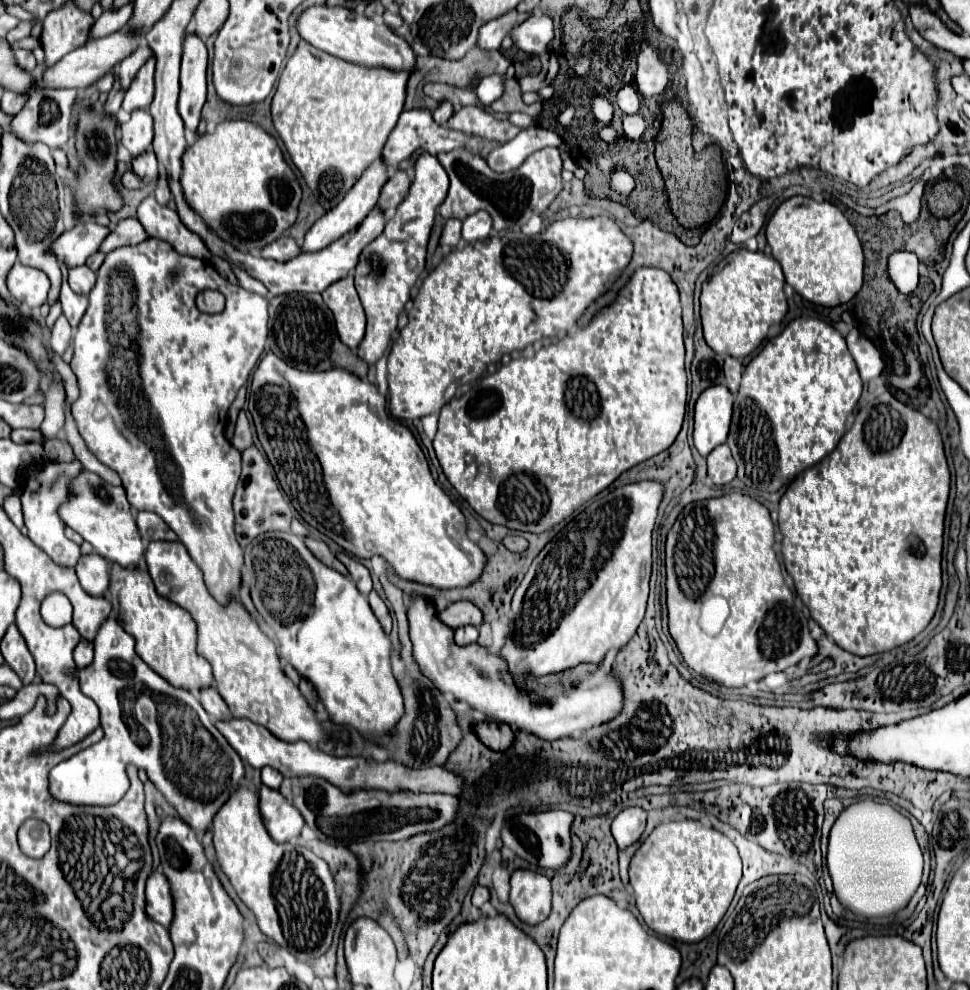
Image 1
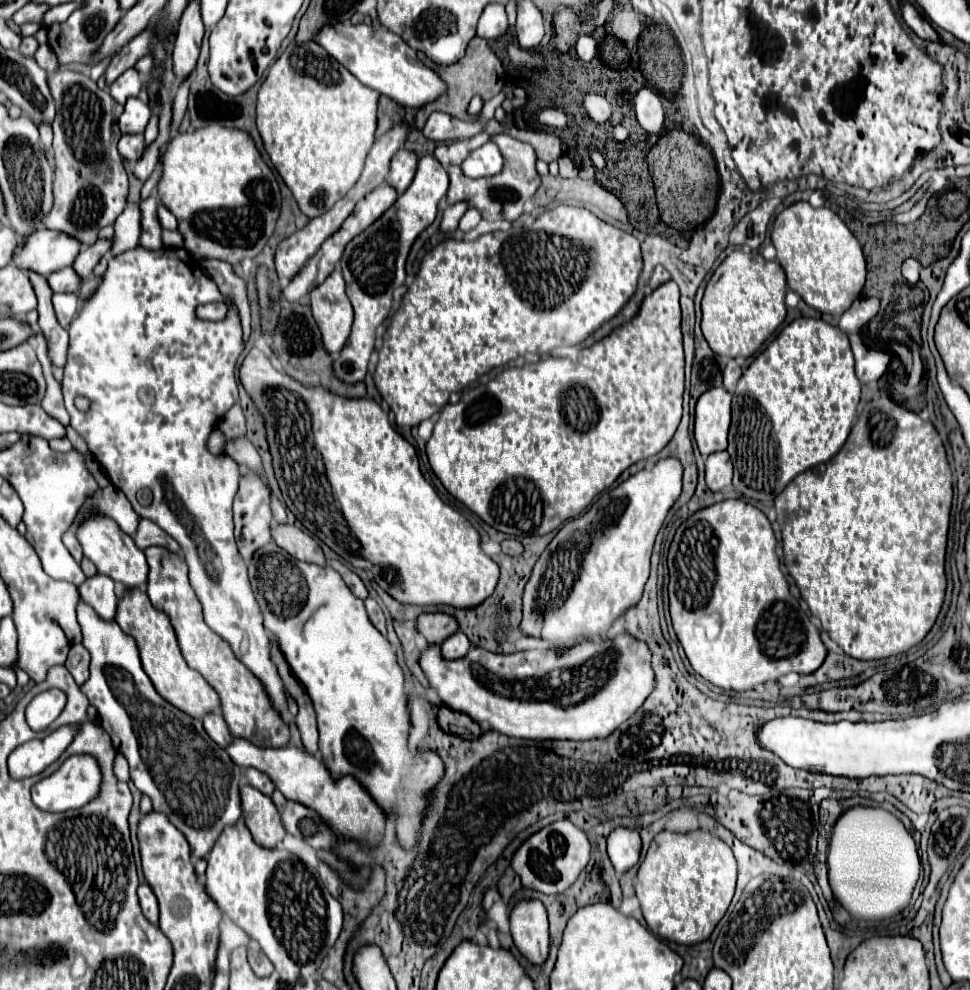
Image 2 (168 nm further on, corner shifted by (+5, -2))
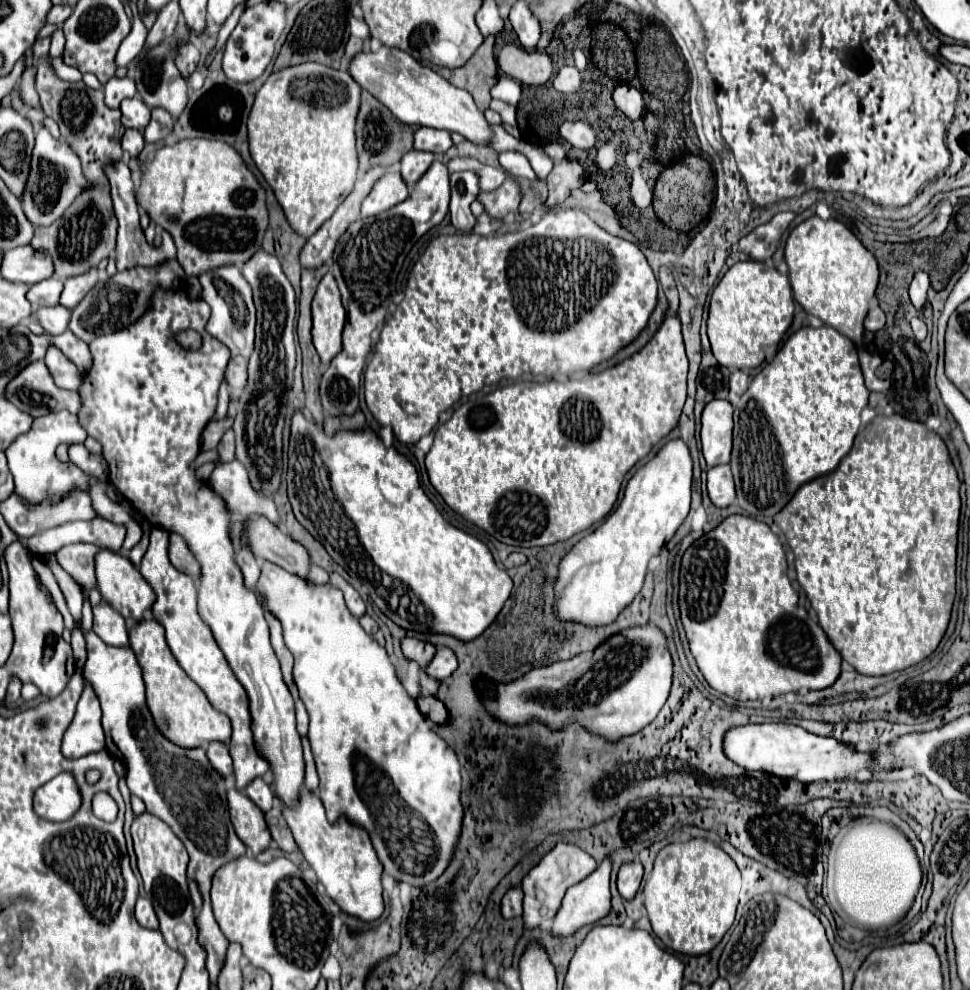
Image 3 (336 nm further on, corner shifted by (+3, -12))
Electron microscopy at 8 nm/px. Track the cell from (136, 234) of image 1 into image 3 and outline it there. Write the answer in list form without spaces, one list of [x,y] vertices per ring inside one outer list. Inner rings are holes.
[[[92,268],[90,272],[86,272],[86,276],[68,278],[64,282],[64,290],[62,290],[62,296],[60,296],[60,304],[64,308],[76,308],[78,302],[94,288],[96,282],[98,282],[96,268]]]

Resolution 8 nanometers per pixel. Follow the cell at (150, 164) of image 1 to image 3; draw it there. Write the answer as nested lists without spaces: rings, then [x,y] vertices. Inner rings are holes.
[[[128,128],[122,136],[122,150],[130,152],[130,156],[138,156],[144,148],[144,136],[140,130],[134,130],[134,128]]]

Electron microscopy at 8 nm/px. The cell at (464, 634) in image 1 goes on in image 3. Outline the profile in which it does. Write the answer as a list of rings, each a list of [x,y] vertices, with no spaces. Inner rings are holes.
[[[438,648],[432,662],[426,666],[426,674],[434,680],[444,680],[452,676],[452,672],[458,668],[458,660],[450,648]]]

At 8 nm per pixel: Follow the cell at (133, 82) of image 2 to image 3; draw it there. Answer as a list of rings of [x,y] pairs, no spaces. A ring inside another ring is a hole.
[[[112,76],[104,84],[104,102],[108,108],[120,108],[120,102],[124,98],[132,98],[136,94],[136,86],[132,78],[116,78]]]

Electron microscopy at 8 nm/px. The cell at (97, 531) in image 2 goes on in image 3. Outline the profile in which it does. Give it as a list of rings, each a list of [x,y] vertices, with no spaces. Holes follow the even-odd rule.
[[[106,548],[100,550],[96,556],[96,578],[98,578],[98,590],[102,594],[102,600],[134,624],[138,624],[144,618],[144,612],[150,610],[154,604],[154,598],[156,598],[154,590],[142,578],[142,574],[134,568],[134,564],[122,554],[114,554]]]

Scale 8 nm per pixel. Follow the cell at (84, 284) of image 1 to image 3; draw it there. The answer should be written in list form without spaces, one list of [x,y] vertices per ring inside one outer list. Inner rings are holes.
[[[46,278],[34,286],[30,286],[26,298],[30,300],[30,304],[34,308],[42,308],[42,306],[56,306],[58,304],[58,298],[62,294],[62,280],[56,280],[56,278]]]

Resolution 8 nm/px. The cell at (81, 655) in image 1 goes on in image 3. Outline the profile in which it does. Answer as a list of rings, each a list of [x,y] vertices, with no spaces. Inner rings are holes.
[[[86,684],[76,708],[76,716],[62,738],[62,754],[80,758],[104,748],[104,730],[100,724],[100,702],[90,684]]]

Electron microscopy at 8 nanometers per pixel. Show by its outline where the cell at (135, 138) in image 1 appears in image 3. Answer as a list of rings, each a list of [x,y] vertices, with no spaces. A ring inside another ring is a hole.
[[[138,96],[126,98],[122,102],[120,110],[122,110],[122,124],[126,128],[142,130],[150,122],[150,108],[146,108],[146,104],[142,104],[142,100],[138,100]]]

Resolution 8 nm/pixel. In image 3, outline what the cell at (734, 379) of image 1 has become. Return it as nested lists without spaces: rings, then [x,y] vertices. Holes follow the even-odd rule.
[[[736,370],[736,372],[730,376],[730,396],[728,396],[730,404],[736,406],[736,402],[740,400],[740,396],[742,396],[742,394],[746,392],[746,388],[748,388],[748,380],[750,380],[750,376],[748,376],[746,372],[742,372],[742,370]]]

